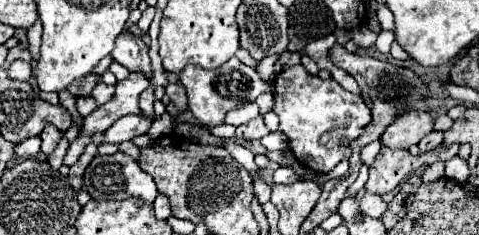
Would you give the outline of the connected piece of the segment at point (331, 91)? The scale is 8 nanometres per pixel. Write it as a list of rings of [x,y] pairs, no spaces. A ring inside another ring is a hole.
[[[302,65],[288,67],[276,77],[274,113],[280,117],[280,131],[288,137],[288,145],[296,159],[316,173],[330,173],[342,159],[348,159],[350,147],[342,147],[338,139],[342,135],[356,139],[370,123],[370,109],[362,95],[342,89],[334,79],[324,81],[320,77],[312,77]],[[324,133],[328,133],[330,139],[320,143]]]

